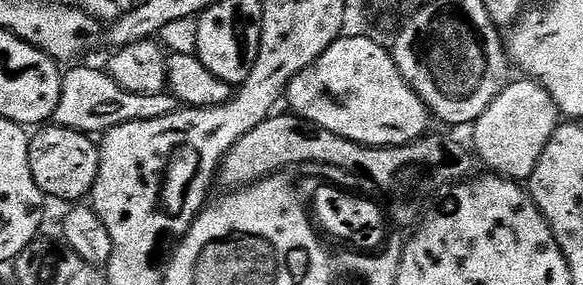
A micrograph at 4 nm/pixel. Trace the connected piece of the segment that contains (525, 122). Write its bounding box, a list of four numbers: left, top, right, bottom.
[473,82,561,181]

